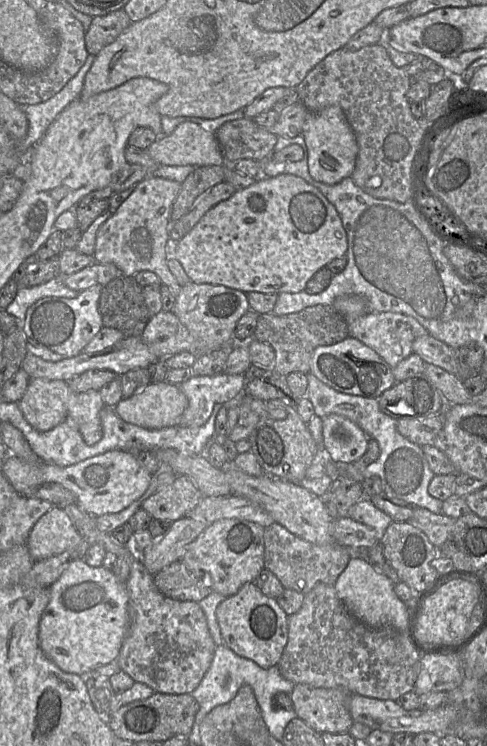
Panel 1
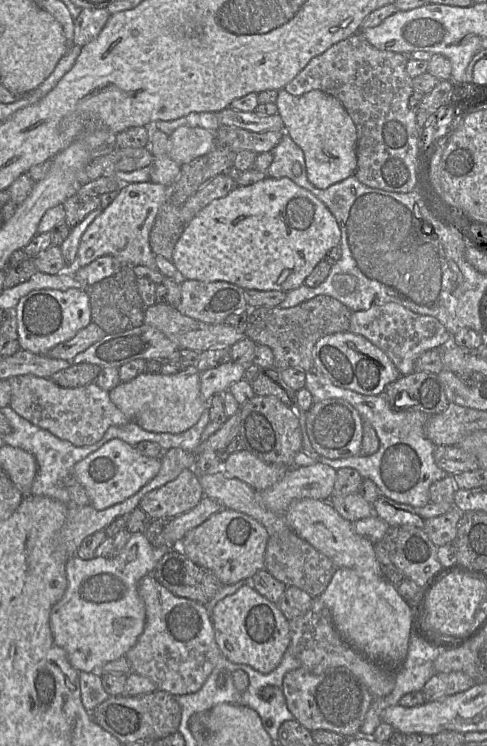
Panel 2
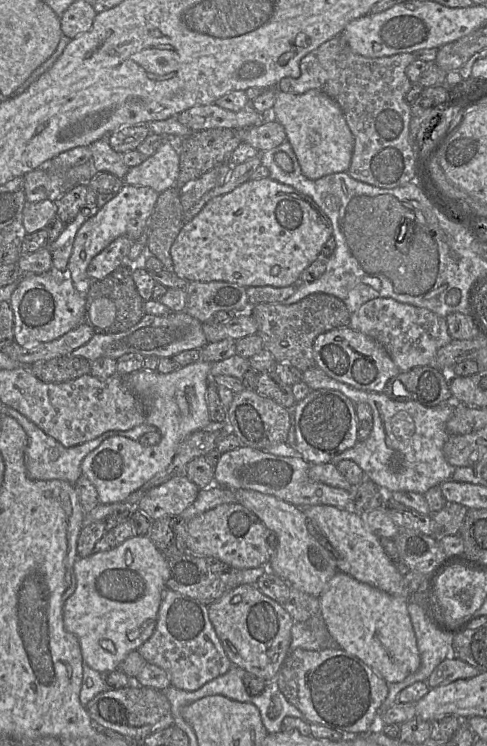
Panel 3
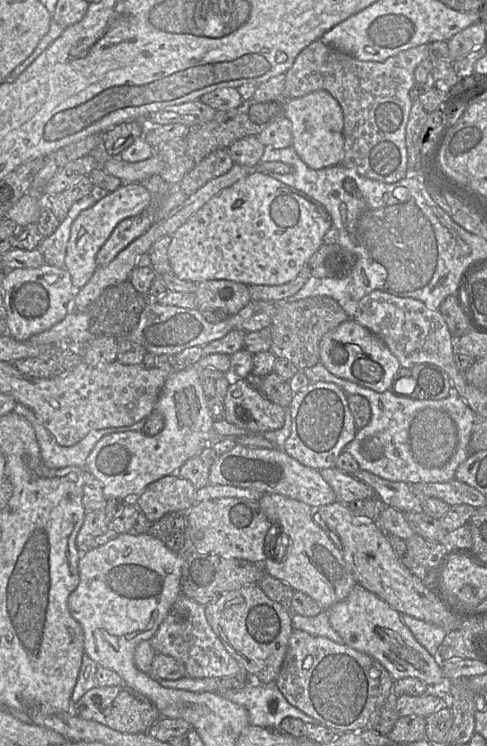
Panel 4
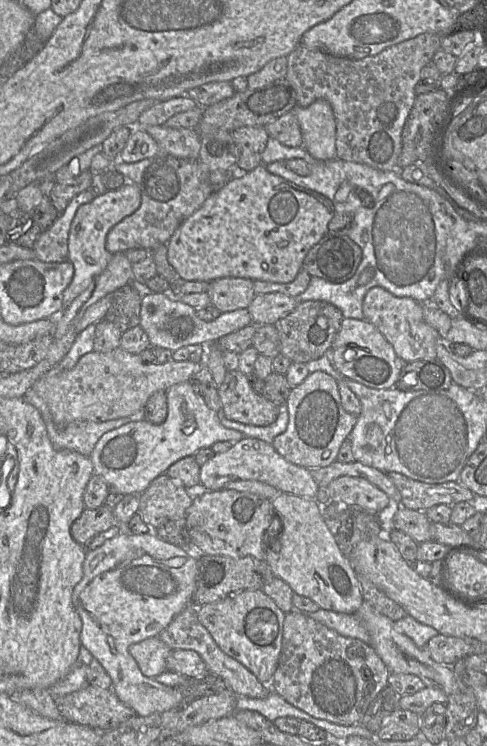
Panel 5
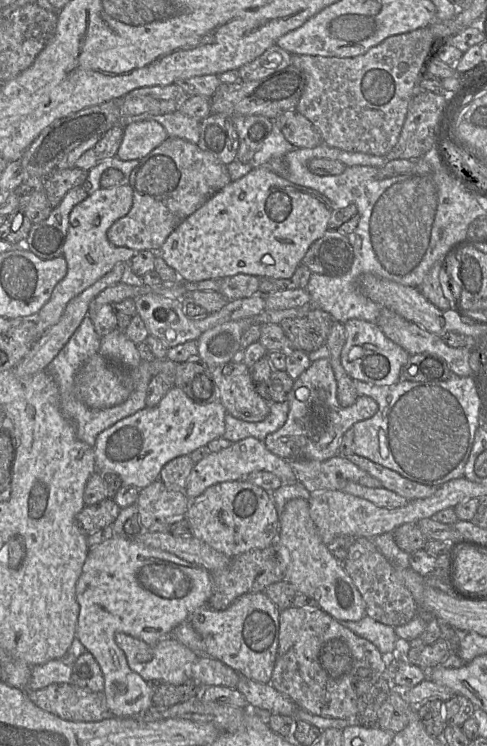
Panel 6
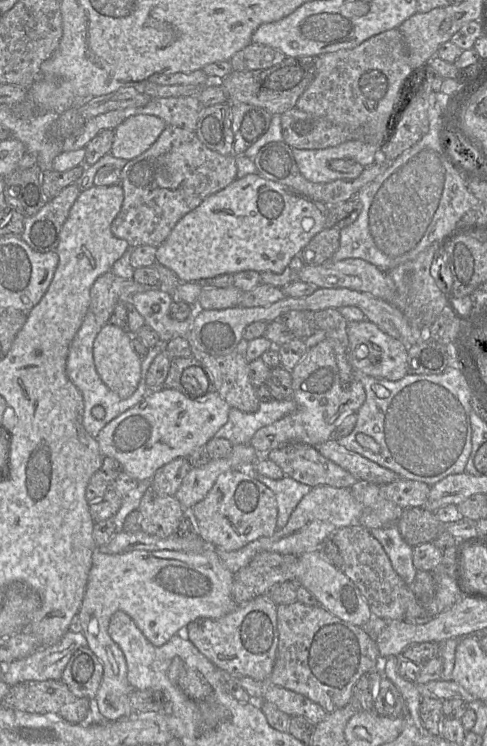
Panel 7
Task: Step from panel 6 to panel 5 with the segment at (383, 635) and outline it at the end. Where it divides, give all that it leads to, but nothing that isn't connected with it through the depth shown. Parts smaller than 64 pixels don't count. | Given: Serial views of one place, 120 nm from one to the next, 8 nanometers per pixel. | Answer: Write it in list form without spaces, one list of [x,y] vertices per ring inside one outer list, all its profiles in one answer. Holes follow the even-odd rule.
[[[323,609],[306,614],[342,636],[359,639],[369,645],[371,643],[366,628],[356,614],[337,613]]]

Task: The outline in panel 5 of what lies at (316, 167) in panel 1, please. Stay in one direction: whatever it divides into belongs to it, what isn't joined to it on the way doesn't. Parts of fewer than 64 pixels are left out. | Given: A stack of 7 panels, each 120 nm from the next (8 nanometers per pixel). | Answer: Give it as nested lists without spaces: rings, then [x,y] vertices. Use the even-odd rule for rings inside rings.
[[[318,99],[306,108],[296,104],[292,111],[300,125],[301,147],[317,160],[336,158],[336,122],[330,103]]]

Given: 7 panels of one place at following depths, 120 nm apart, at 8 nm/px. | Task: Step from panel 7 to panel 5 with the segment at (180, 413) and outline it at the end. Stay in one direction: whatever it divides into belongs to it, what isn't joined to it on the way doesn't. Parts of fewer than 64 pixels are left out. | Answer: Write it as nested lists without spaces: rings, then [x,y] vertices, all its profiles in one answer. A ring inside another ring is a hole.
[[[189,381],[179,382],[169,387],[166,391],[166,400],[167,417],[164,422],[153,424],[143,419],[131,421],[119,428],[107,431],[99,438],[89,456],[94,473],[103,477],[109,487],[115,488],[123,495],[142,494],[155,478],[166,474],[167,469],[173,463],[186,456],[193,456],[201,448],[211,448],[219,441],[235,443],[245,437],[240,431],[224,427],[220,422],[222,414],[210,409]]]

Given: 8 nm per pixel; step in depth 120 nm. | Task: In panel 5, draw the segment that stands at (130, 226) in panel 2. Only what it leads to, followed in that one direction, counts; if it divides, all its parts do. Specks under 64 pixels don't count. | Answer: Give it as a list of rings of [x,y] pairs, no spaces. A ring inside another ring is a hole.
[[[126,181],[116,190],[107,190],[104,194],[81,205],[71,222],[68,238],[68,260],[74,266],[70,284],[63,292],[63,307],[67,307],[98,276],[113,258],[105,246],[109,230],[125,217],[134,213],[141,204],[141,191],[134,182]]]

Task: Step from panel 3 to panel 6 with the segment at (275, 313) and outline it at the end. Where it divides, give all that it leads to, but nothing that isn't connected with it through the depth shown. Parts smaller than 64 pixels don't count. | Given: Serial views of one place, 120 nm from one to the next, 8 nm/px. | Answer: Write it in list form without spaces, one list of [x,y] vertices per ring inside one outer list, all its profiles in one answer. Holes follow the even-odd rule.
[[[318,308],[302,317],[283,319],[279,325],[289,340],[289,347],[311,353],[326,344],[332,323],[331,314]]]

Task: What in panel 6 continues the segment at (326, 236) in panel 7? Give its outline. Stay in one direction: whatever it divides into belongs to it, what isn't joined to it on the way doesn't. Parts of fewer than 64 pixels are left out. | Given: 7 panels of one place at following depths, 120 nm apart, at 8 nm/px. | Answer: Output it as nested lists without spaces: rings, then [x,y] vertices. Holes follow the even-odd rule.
[[[327,230],[308,249],[302,259],[312,273],[341,276],[349,271],[354,260],[347,235]]]

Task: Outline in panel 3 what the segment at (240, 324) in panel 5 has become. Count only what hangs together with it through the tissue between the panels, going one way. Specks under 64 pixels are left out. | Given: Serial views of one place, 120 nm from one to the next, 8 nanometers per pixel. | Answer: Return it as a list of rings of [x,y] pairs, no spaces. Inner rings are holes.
[[[185,311],[171,312],[164,316],[145,314],[138,324],[118,334],[95,334],[86,344],[74,350],[71,355],[88,361],[98,358],[118,360],[125,355],[156,356],[172,358],[190,349],[202,349],[208,342],[201,323]]]

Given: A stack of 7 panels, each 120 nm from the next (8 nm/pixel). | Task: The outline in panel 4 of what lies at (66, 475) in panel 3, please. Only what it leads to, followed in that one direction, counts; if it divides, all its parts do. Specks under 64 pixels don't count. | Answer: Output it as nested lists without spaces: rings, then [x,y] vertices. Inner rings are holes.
[[[17,403],[13,411],[23,416],[33,427],[40,448],[42,461],[50,469],[60,469],[68,466],[86,467],[86,459],[94,445],[105,435],[126,431],[141,431],[146,418],[128,426],[109,427],[91,430],[85,437],[73,446],[61,446],[54,436],[43,426],[35,413],[27,406]]]

